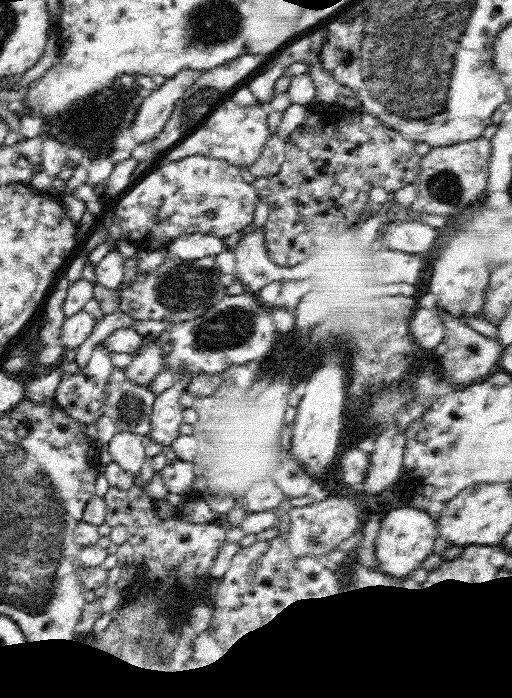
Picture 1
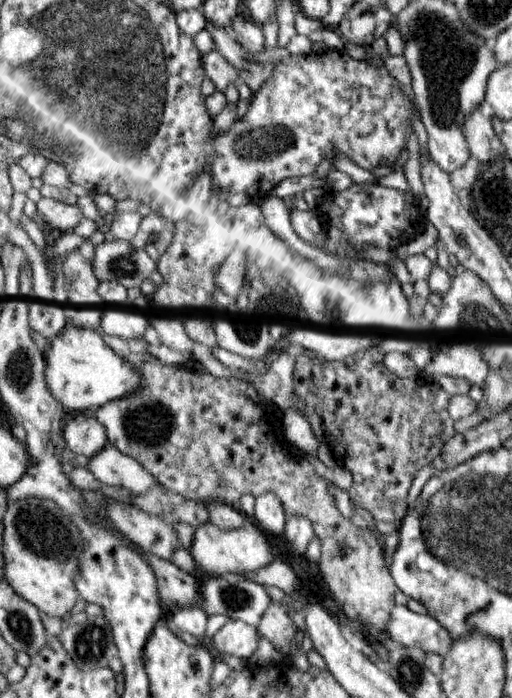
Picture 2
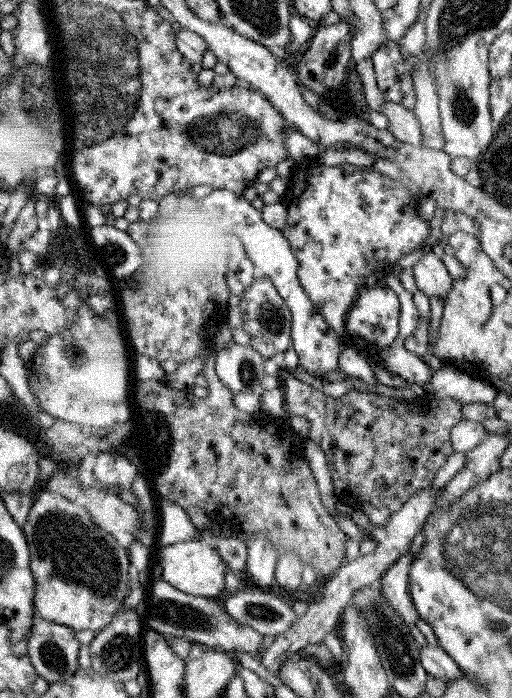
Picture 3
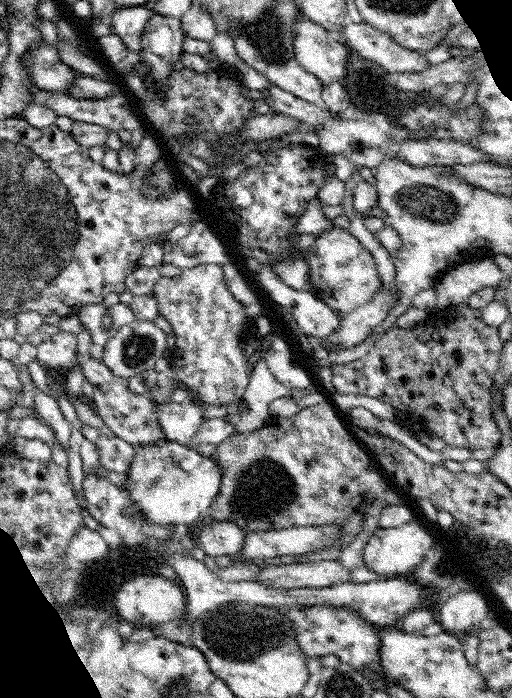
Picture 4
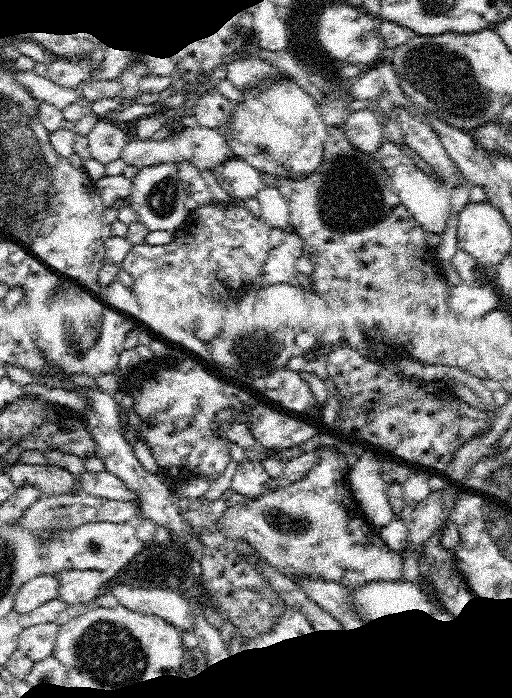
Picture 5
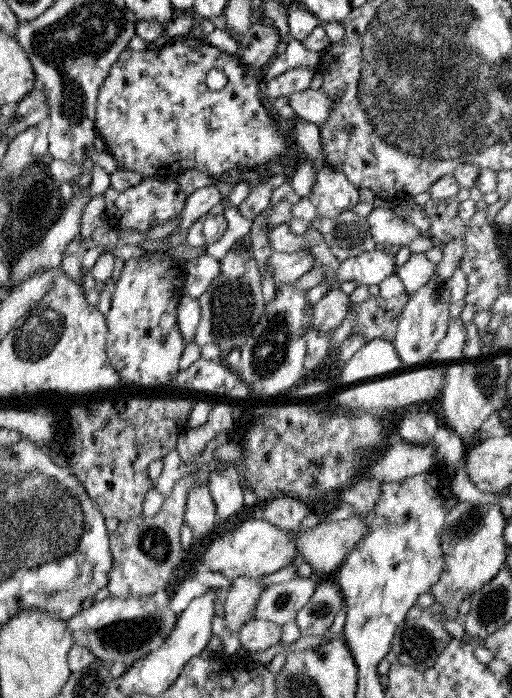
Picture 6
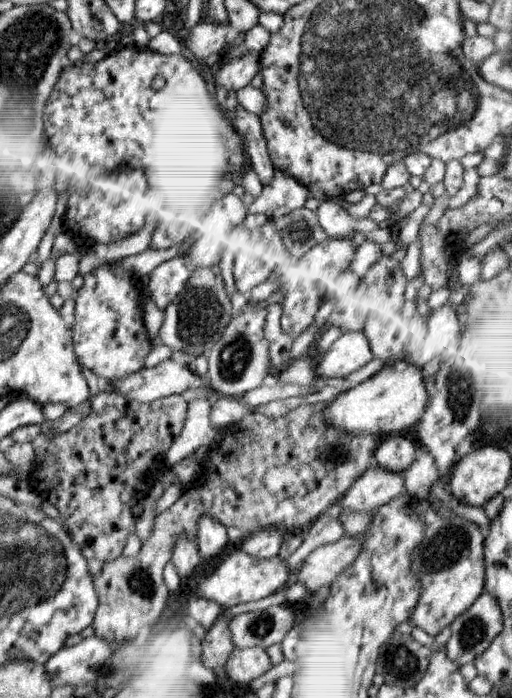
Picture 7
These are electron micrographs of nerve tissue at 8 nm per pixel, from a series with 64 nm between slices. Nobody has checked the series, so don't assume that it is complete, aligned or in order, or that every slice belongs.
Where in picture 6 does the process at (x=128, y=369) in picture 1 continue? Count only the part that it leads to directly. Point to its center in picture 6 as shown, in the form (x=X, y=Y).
(x=285, y=268)

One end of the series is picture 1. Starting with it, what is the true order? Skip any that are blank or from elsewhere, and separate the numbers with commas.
1, 6, 7, 2, 4, 5, 3

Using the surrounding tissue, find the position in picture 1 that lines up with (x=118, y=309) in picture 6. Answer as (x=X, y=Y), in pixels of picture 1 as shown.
(x=169, y=172)

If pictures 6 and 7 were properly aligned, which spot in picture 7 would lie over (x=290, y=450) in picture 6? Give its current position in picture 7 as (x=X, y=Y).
(x=268, y=479)

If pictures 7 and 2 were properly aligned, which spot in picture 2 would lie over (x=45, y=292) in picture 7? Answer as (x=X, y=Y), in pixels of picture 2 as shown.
(x=440, y=294)

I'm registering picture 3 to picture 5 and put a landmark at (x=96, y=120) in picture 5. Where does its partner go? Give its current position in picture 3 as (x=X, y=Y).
(x=55, y=202)

